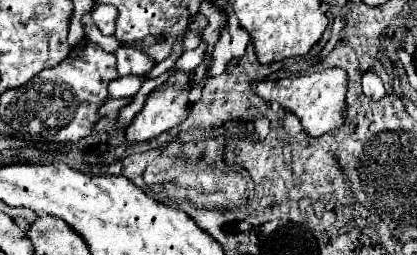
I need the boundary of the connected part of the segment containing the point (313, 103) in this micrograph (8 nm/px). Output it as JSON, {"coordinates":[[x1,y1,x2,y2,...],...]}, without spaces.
{"coordinates":[[330,68,322,72,314,72,310,76,300,78,288,78,288,86,278,86,274,82,262,80,254,84,254,92,266,100,266,102,278,102,286,112,292,112,300,118,302,128,310,136,322,136,334,128,340,128,344,124,342,108,346,100,346,82,348,76,342,68]]}

